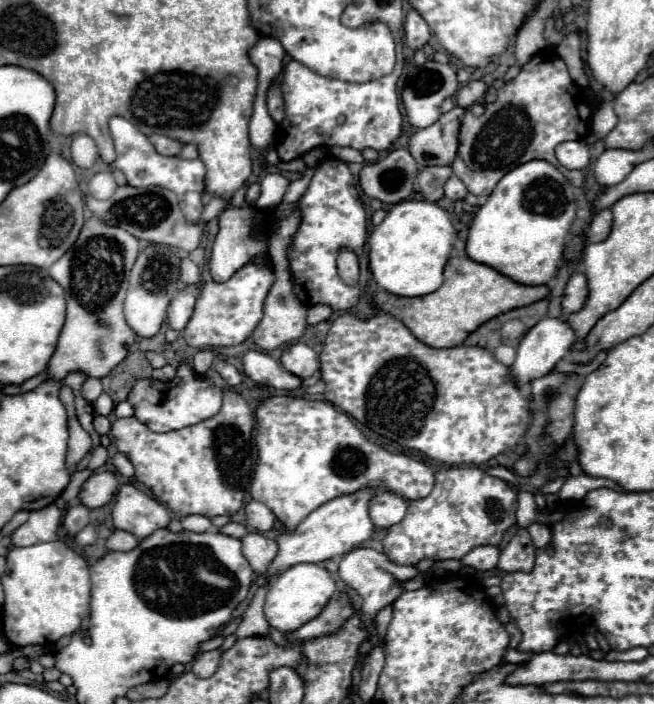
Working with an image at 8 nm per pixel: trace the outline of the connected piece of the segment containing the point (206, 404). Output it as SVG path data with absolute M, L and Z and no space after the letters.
M183 360L177 366L173 380L167 380L167 382L153 380L153 378L135 380L127 396L127 402L135 408L135 418L143 422L151 432L171 432L171 430L187 428L215 416L221 408L221 398L223 398L223 392L207 376L197 374L193 366Z

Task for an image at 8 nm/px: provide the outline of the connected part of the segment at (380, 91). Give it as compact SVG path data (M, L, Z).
M399 54L397 64L389 76L371 80L365 84L343 82L337 78L319 76L299 62L291 62L281 80L285 94L285 118L275 132L275 148L281 160L289 162L313 148L311 136L319 130L321 146L351 146L357 150L373 148L377 152L389 150L401 136L401 110L397 98L397 78L403 70L403 56Z

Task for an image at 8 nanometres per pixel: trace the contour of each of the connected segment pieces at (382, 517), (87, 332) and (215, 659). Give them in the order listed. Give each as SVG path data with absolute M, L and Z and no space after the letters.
M379 490L371 498L369 516L371 516L371 520L373 520L375 526L389 528L389 526L395 526L395 524L399 524L403 520L403 516L407 512L407 504L409 502L405 498L401 498L399 494Z
M91 216L85 222L75 248L65 252L49 268L49 276L63 286L67 296L67 320L49 362L49 378L63 380L73 370L103 378L127 356L129 346L135 342L135 332L123 318L123 300L139 248L139 240L127 230L103 224L103 220Z
M211 650L211 652L203 652L193 660L193 672L201 678L209 678L217 668L219 668L219 660L221 660L223 650Z

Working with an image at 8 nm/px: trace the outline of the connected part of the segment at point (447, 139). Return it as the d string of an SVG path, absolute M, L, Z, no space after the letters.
M455 106L443 114L433 126L417 130L409 136L409 152L419 166L449 166L457 156L459 126L465 110Z

